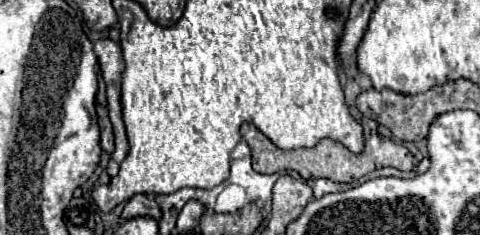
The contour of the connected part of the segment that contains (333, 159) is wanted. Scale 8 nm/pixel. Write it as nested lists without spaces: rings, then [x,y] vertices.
[[[243,124],[241,134],[243,134],[245,142],[251,148],[253,166],[259,174],[275,174],[279,170],[295,170],[305,180],[309,180],[309,178],[329,178],[333,182],[343,184],[343,182],[349,182],[349,180],[357,180],[357,178],[369,174],[369,172],[373,172],[375,168],[381,168],[381,166],[393,166],[393,168],[399,168],[399,170],[405,170],[405,172],[409,172],[413,168],[413,154],[405,146],[393,142],[391,138],[383,138],[379,134],[371,134],[365,140],[365,150],[361,154],[353,154],[343,144],[339,144],[335,140],[327,140],[327,138],[321,140],[313,148],[281,150],[263,132],[259,132],[253,124]]]

